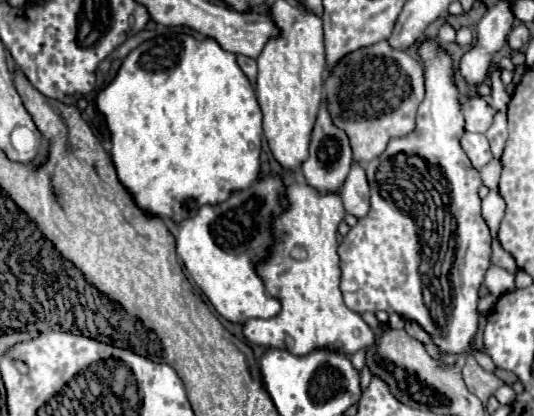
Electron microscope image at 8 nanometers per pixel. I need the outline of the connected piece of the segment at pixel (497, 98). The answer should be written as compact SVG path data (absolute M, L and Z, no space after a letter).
M494 67L492 73L490 73L490 87L492 87L492 107L494 109L506 109L508 101L510 101L510 95L504 91L504 85L500 81L500 67Z

